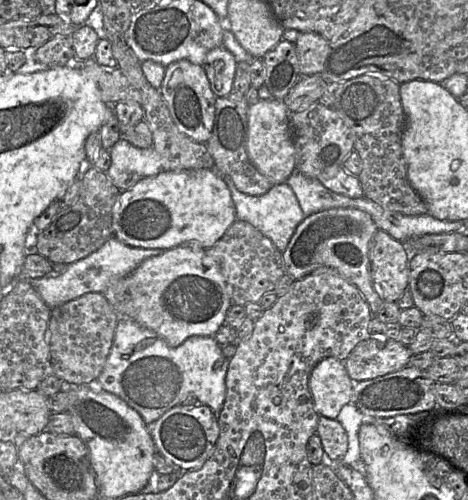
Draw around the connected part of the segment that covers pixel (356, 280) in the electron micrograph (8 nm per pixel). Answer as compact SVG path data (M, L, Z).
M333 208L308 215L282 252L284 271L299 280L320 268L334 270L360 291L374 315L384 302L374 287L370 270L371 242L377 230L367 213L354 208Z

